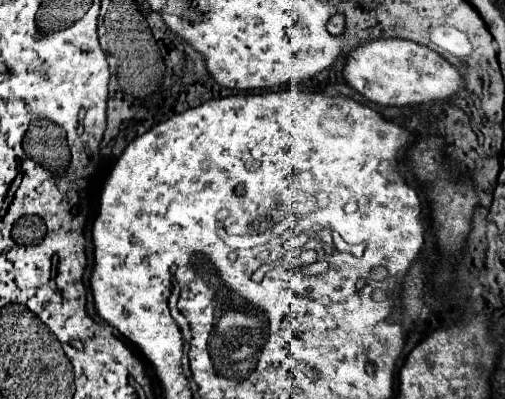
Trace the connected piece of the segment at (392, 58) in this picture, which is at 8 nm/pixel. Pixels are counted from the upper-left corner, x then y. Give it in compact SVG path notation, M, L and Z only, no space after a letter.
M374 40L350 52L344 66L346 82L364 98L379 106L408 106L446 100L464 88L462 72L428 46L410 40Z

